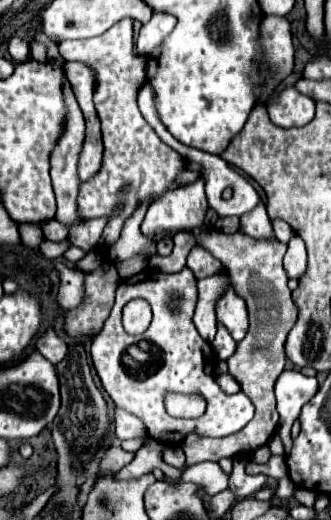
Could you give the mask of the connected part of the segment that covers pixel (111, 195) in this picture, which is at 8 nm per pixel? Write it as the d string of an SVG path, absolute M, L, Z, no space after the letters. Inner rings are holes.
M122 18L102 36L90 40L64 40L58 44L64 60L82 62L96 72L94 88L94 106L102 122L102 140L104 140L104 160L102 170L88 182L80 184L78 190L78 216L82 220L106 216L108 224L102 233L99 250L108 251L120 236L124 220L134 212L134 208L144 202L148 196L162 196L168 190L174 190L176 172L184 168L184 160L178 152L166 146L154 128L142 118L136 98L140 86L146 82L146 60L134 52L134 33L132 18ZM126 188L124 208L114 214L118 206L118 194Z

